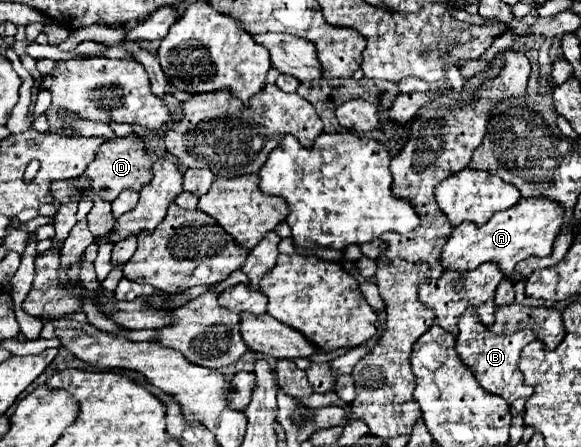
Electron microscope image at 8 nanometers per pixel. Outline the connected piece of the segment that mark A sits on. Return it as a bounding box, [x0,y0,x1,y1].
[441,197,565,275]

